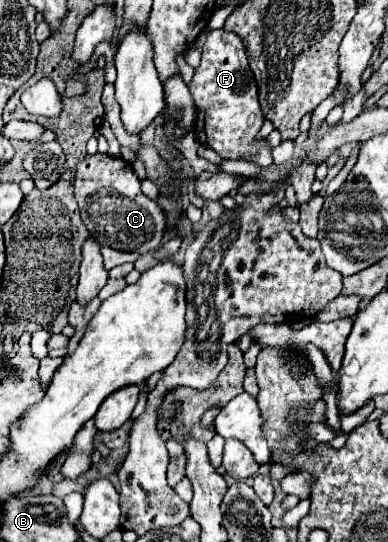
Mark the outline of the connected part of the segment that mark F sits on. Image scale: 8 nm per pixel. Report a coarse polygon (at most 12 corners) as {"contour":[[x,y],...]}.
{"contour":[[210,30],[190,82],[194,132],[220,158],[272,164],[240,36]]}

